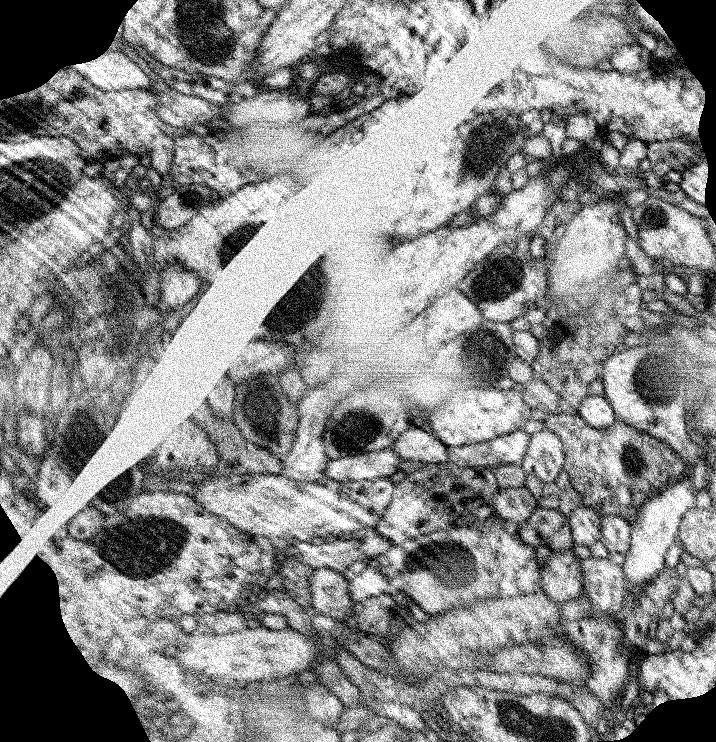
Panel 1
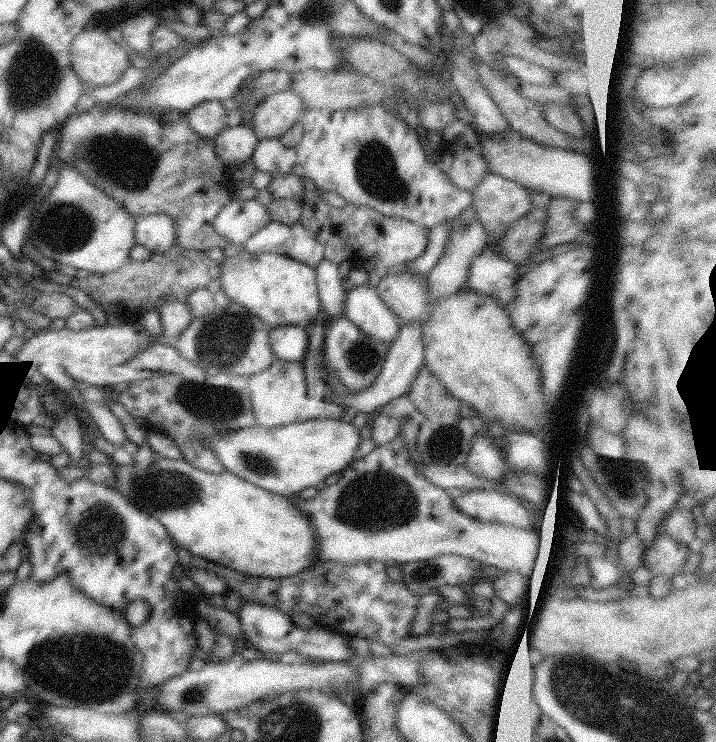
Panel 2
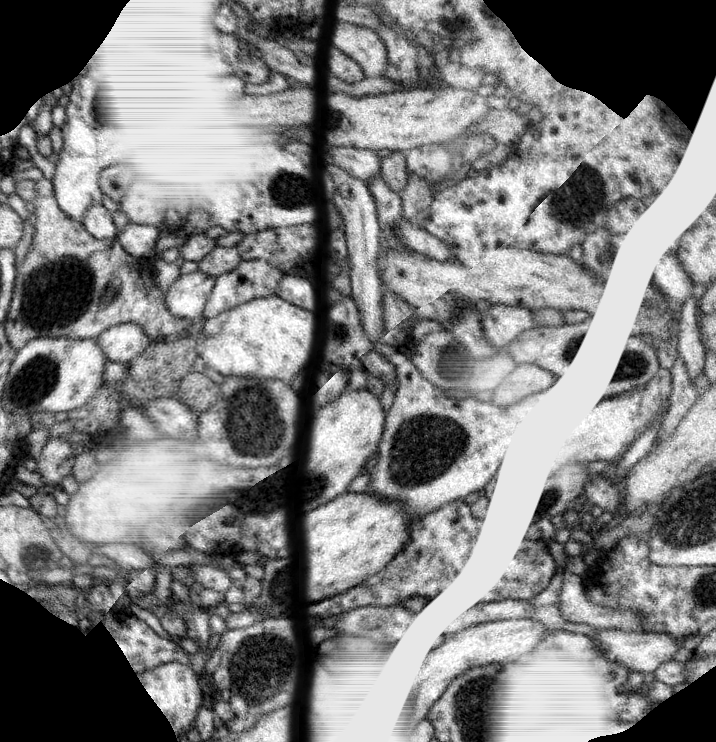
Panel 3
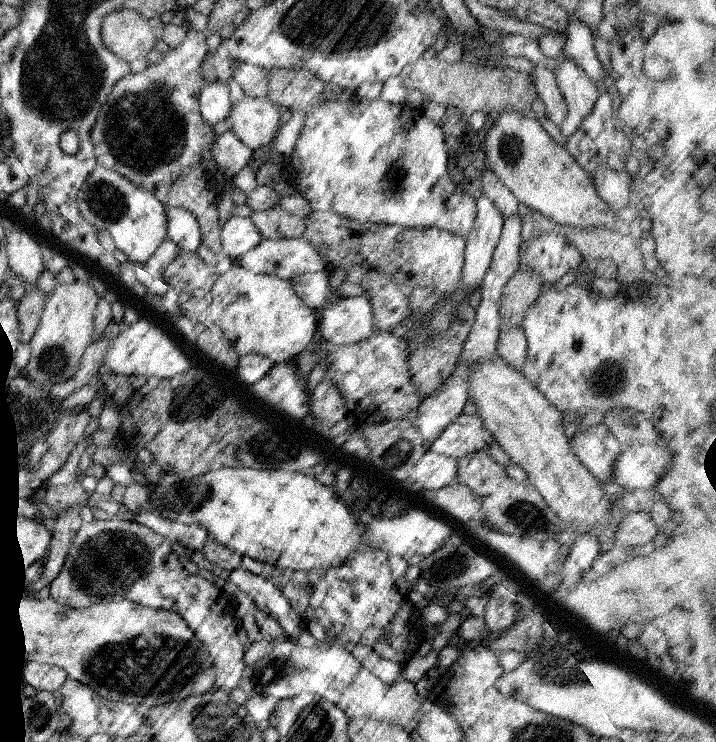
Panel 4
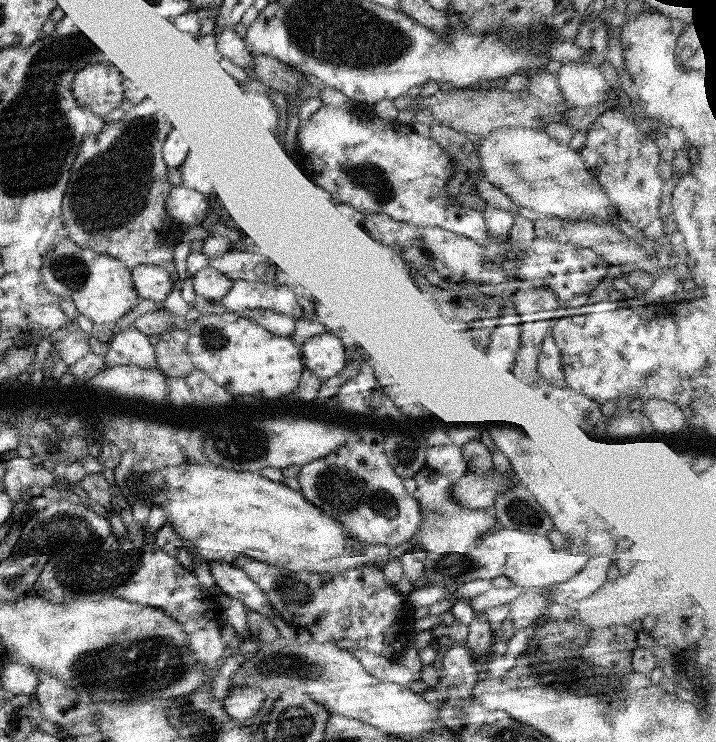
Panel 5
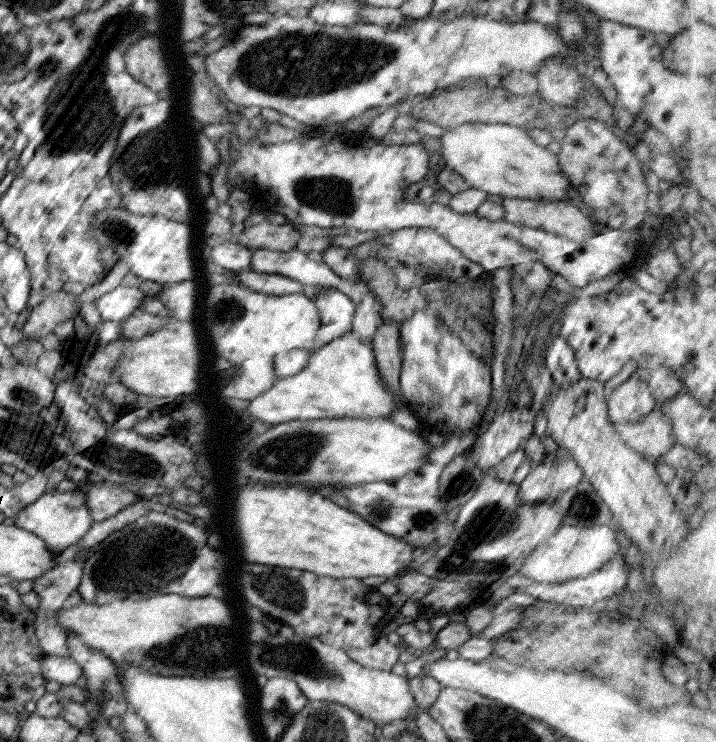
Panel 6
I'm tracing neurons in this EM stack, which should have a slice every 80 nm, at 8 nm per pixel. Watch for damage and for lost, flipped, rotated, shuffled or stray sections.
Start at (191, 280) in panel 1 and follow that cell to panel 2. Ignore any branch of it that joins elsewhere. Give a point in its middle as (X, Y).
(491, 506)

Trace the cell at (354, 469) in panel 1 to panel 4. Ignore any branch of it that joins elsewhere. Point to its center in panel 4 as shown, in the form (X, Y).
(345, 321)

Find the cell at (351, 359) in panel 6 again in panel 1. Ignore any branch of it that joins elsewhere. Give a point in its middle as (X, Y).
(450, 315)

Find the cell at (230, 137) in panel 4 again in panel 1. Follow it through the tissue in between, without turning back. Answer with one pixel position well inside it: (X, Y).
(583, 521)

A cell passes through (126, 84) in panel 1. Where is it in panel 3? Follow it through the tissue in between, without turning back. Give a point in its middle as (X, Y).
(643, 651)

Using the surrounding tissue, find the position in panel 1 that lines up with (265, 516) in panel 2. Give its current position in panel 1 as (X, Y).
(388, 221)

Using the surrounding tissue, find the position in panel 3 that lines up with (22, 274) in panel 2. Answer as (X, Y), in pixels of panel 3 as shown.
(5, 453)

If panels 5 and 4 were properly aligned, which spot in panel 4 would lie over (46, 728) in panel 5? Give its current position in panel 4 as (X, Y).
(71, 724)

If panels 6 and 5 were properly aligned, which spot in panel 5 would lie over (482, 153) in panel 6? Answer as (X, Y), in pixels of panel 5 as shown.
(510, 157)

